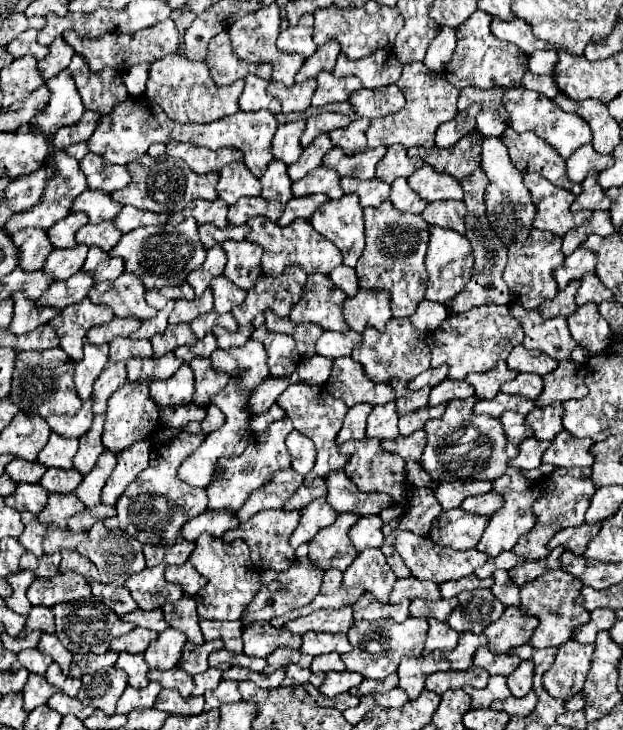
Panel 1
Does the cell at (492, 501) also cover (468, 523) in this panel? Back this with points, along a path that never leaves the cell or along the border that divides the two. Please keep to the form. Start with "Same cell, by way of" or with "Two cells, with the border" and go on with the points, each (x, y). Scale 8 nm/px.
Two cells, with the border (461, 507), (462, 510), (465, 510), (466, 512), (481, 514), (489, 517)

